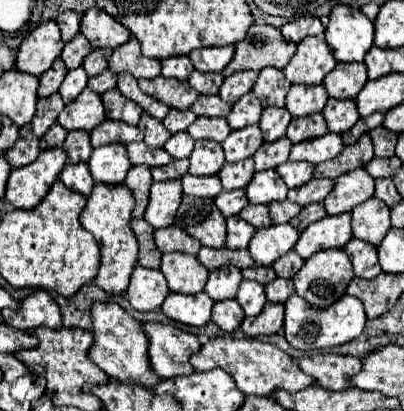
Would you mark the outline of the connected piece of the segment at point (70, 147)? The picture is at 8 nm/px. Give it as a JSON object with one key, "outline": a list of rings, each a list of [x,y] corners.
{"outline":[[[70,131],[66,141],[64,141],[64,151],[68,155],[68,163],[88,161],[90,153],[92,153],[90,133],[86,133],[86,131]]]}

